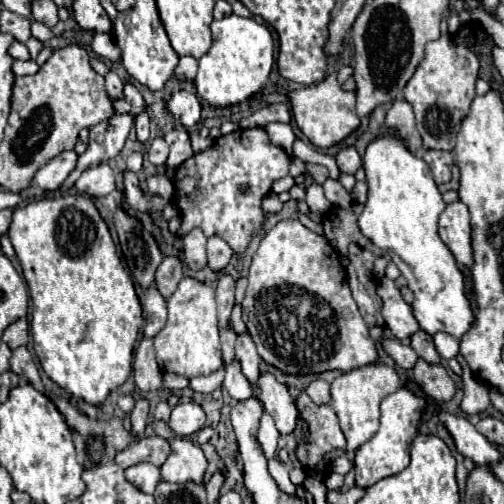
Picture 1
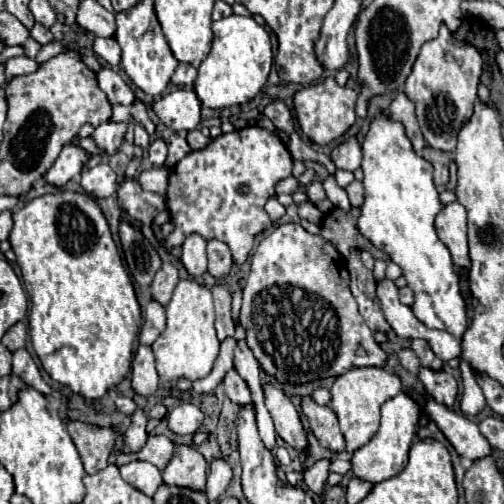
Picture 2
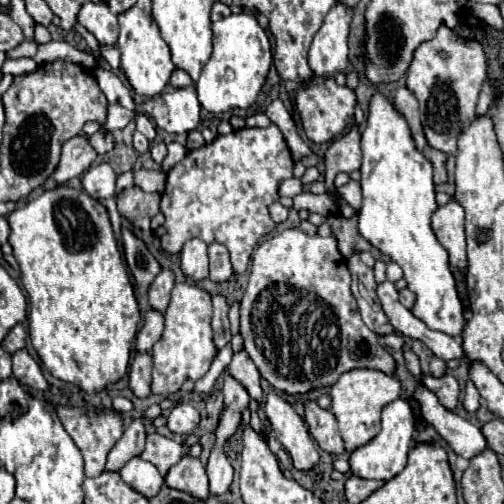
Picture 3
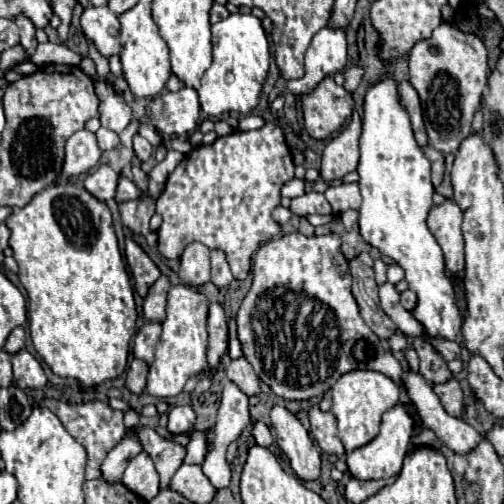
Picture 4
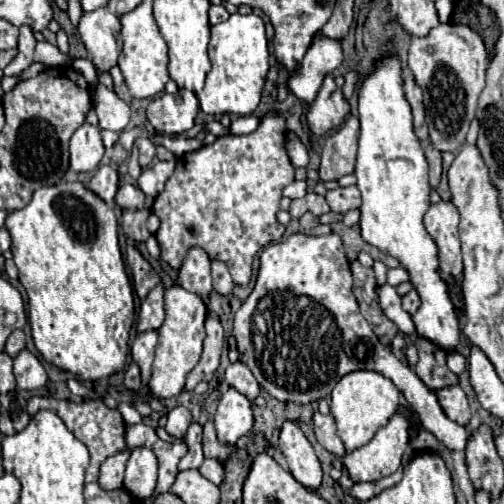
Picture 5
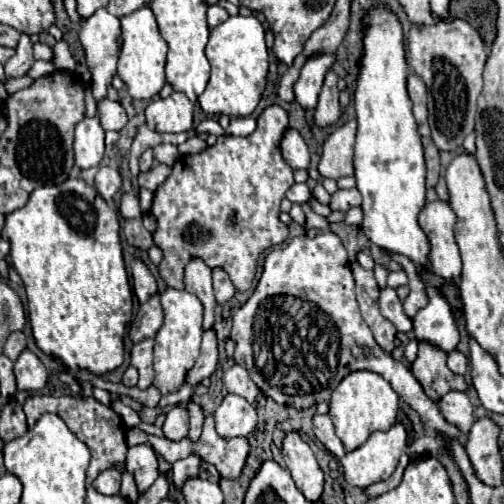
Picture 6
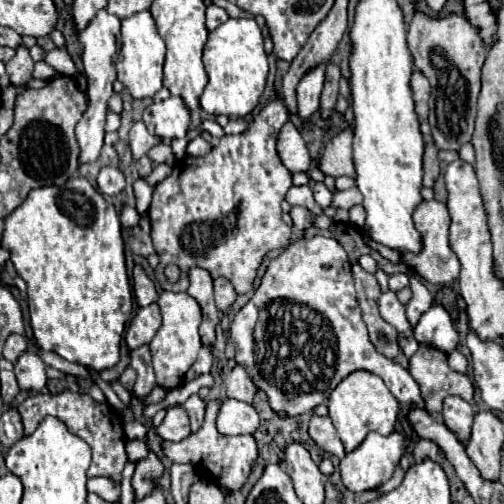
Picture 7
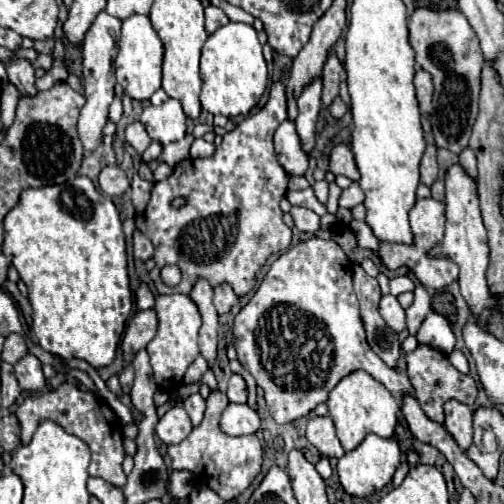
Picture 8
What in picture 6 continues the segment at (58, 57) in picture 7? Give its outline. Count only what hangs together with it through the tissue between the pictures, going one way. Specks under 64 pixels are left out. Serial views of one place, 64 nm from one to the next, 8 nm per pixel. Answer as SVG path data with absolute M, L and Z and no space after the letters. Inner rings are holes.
M66 40L58 42L52 52L54 54L52 54L52 60L50 62L56 66L56 70L66 70L66 72L74 72L76 70L76 62L74 62L70 50L68 50Z

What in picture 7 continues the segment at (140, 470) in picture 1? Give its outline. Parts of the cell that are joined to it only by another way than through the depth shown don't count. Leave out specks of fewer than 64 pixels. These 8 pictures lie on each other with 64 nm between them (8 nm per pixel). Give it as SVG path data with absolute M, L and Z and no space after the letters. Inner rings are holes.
M128 440L126 442L126 454L128 454L128 460L130 462L142 460L144 458L144 452L148 452L148 450L144 448L144 442L142 440Z

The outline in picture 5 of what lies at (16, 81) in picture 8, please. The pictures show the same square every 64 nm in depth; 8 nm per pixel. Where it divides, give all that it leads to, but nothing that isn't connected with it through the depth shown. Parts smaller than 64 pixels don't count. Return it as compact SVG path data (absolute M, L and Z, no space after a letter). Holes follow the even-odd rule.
M20 26L20 38L18 38L18 54L16 58L4 68L4 76L20 76L32 62L34 62L34 34L28 26Z

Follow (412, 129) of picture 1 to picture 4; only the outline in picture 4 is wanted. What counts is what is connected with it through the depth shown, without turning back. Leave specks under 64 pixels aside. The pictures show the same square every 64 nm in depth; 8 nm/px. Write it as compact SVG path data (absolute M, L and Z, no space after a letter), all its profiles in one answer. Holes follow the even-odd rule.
M404 74L404 80L400 82L400 98L402 98L402 104L406 106L406 110L408 110L408 114L410 114L412 128L414 128L414 134L416 134L416 142L418 142L420 146L428 144L428 136L426 136L424 120L422 120L420 98L418 98L418 92L414 90L414 86L412 86L410 80L408 80L408 74Z

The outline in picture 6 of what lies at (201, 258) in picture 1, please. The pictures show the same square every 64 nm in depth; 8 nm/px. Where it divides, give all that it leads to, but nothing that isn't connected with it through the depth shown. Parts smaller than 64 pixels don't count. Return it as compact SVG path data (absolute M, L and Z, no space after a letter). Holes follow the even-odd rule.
M192 260L184 272L186 290L196 294L204 306L204 330L210 330L214 324L214 290L212 290L212 270L202 260Z

